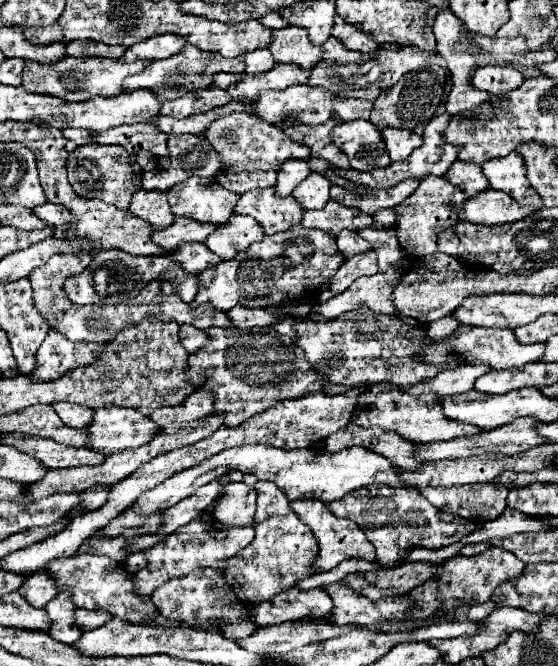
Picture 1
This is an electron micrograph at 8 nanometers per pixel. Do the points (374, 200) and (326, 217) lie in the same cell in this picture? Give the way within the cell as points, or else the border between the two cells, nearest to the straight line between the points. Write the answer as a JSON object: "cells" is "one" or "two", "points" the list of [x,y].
{"cells":"two","points":[[330,199],[337,200],[337,202],[340,202],[342,205],[345,205],[350,208],[356,208],[365,214],[373,216]]}

